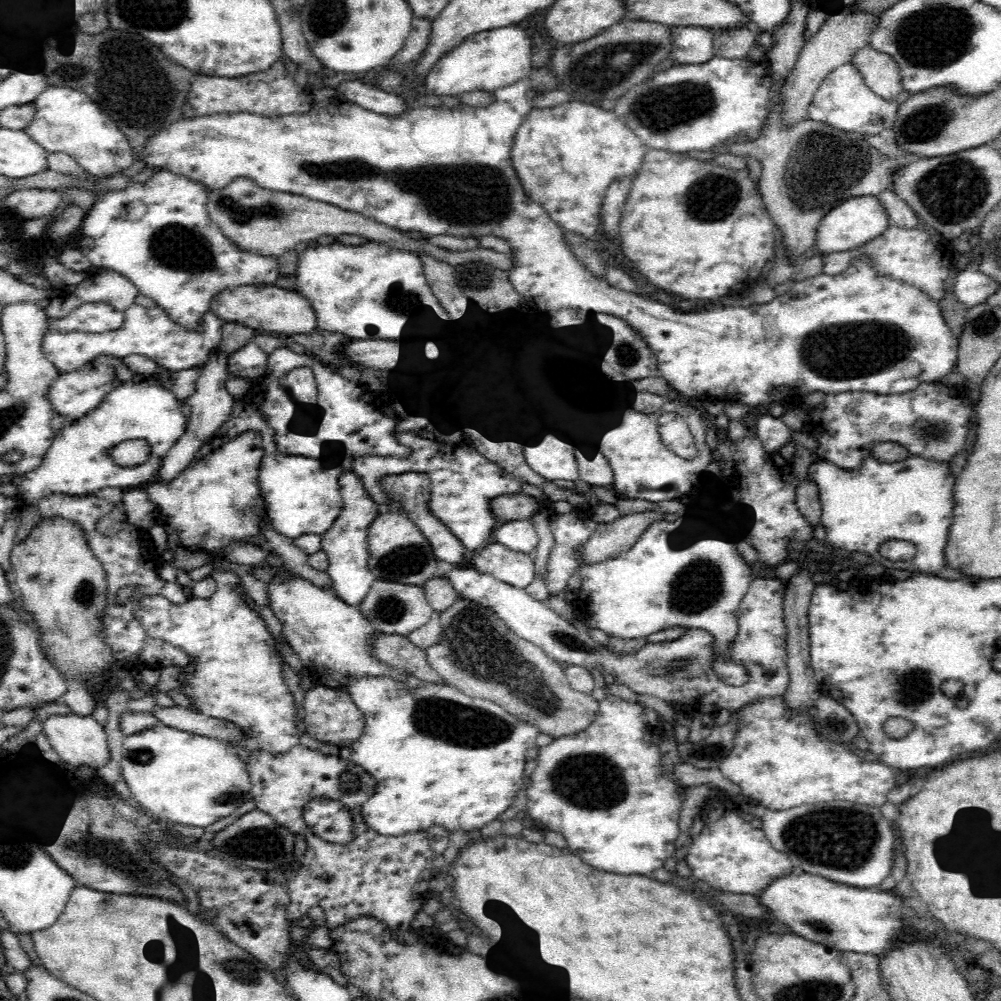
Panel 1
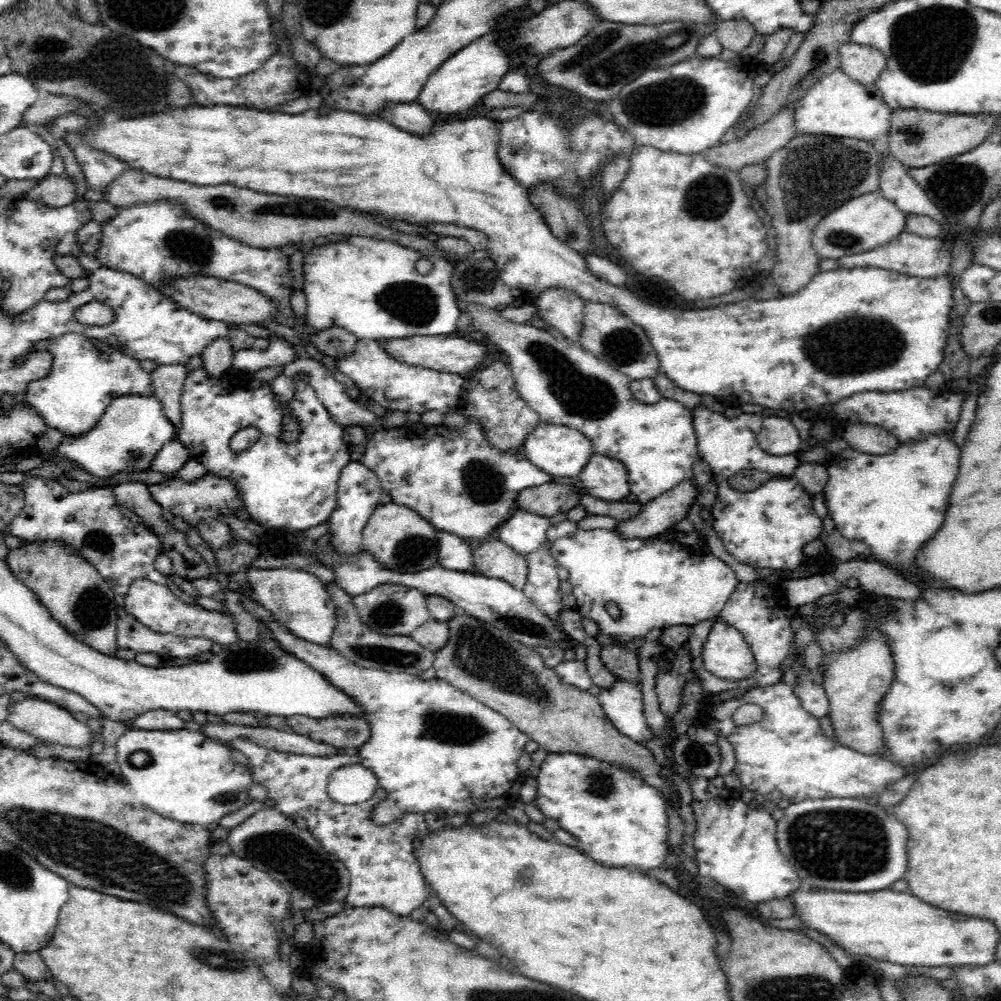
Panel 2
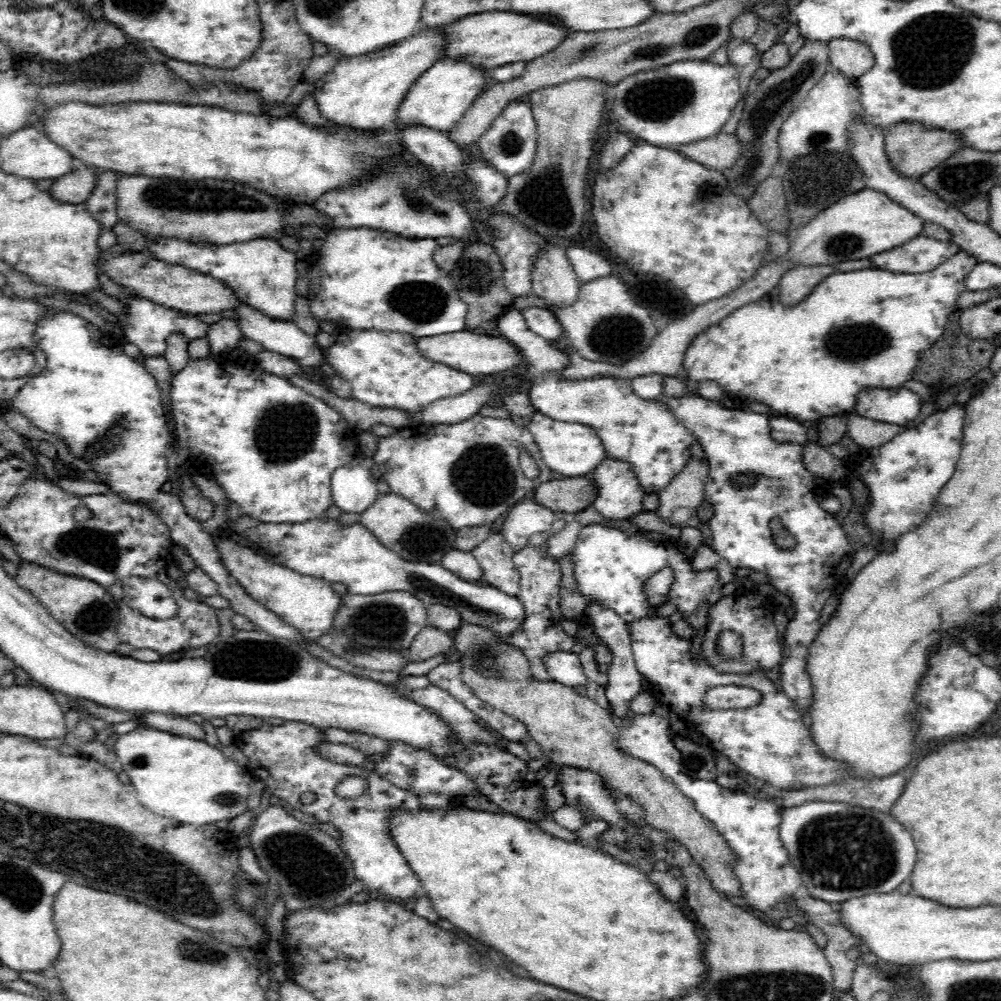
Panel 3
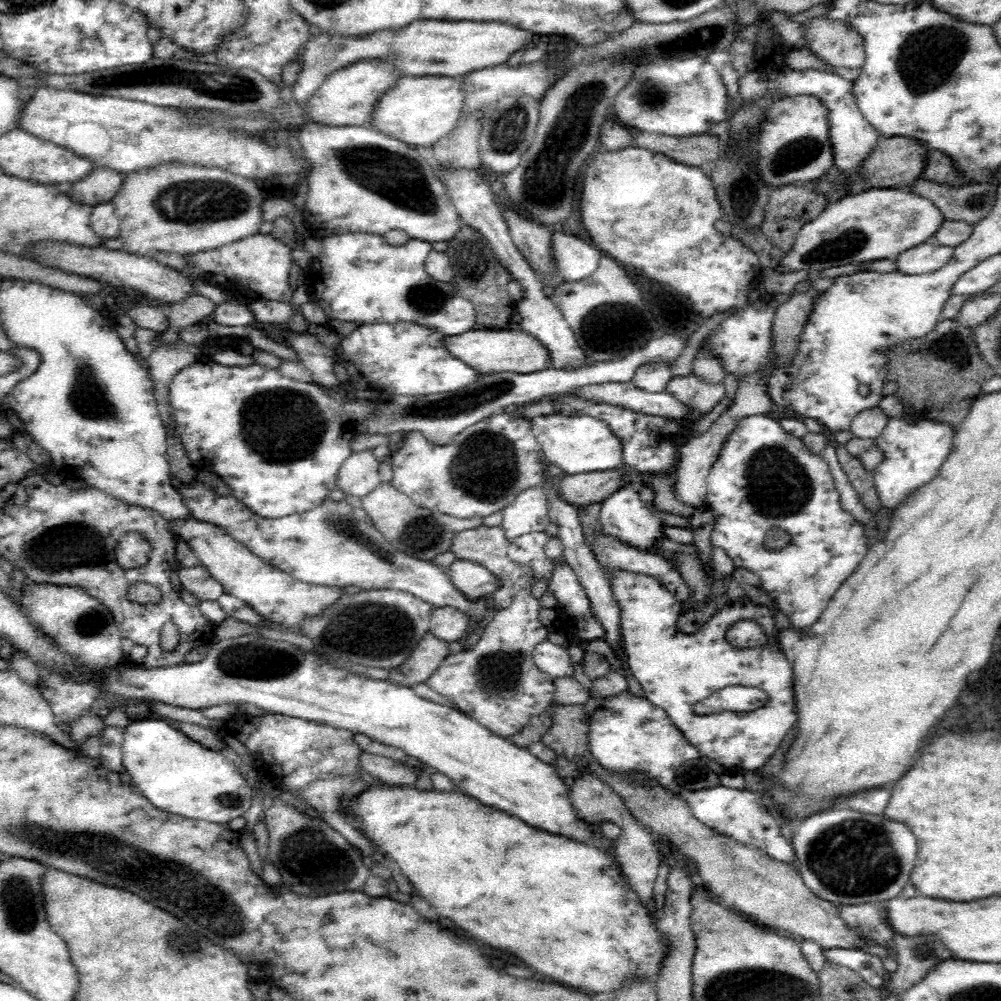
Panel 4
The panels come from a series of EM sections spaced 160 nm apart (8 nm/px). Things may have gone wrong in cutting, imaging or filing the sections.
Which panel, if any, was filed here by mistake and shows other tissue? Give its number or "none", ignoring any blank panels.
none

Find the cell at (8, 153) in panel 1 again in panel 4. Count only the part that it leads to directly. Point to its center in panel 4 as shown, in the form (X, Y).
(37, 161)

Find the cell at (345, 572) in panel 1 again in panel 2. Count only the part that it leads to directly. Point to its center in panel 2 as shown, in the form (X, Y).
(359, 492)

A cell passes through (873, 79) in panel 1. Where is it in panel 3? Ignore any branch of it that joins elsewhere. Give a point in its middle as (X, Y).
(854, 58)

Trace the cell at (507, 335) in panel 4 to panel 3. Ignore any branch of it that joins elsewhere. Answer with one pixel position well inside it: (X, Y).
(473, 354)

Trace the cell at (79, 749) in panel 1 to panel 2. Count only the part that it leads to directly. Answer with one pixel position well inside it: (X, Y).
(38, 717)

